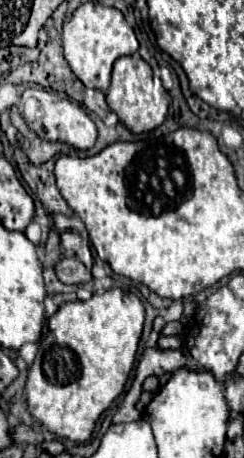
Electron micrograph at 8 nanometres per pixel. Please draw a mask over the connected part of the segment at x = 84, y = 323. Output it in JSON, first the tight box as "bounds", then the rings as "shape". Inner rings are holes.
{"bounds":[27,288,145,442],"shape":[[[113,288],[103,294],[93,294],[89,300],[75,300],[63,304],[47,322],[47,336],[39,342],[35,362],[29,366],[27,376],[27,404],[35,420],[39,420],[49,432],[75,442],[87,442],[95,428],[97,418],[111,406],[111,402],[123,392],[127,376],[135,362],[137,344],[143,330],[145,308],[141,300],[125,290]]]}

